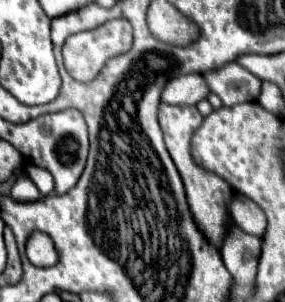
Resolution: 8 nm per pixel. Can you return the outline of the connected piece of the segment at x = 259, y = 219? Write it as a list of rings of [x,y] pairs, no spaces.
[[[243,194],[233,196],[231,218],[235,220],[237,226],[241,226],[241,230],[247,230],[253,236],[263,236],[265,234],[267,220],[265,220],[264,212],[253,200],[249,200]]]

